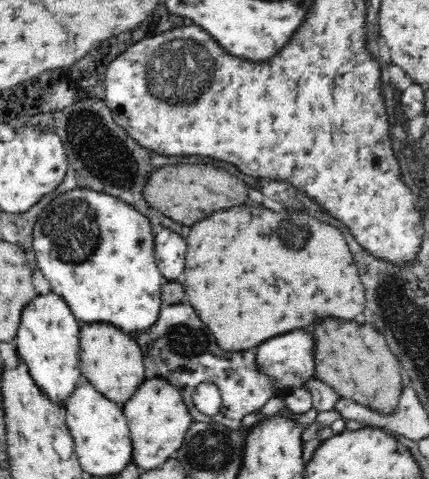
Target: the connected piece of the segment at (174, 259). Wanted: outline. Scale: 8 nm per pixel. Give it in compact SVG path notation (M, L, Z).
M162 230L155 236L155 261L167 281L176 281L184 272L184 250L186 242L170 230Z

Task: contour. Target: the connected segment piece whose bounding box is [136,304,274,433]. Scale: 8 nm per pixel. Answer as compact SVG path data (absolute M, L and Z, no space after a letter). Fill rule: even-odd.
M163 305L158 317L156 325L136 338L144 355L146 378L167 380L182 395L190 414L198 422L217 422L230 430L244 433L244 418L274 396L269 378L255 367L254 352L250 349L238 352L222 350L212 338L212 332L196 318L192 306ZM201 382L210 382L219 388L222 408L214 417L202 414L193 403L194 387Z

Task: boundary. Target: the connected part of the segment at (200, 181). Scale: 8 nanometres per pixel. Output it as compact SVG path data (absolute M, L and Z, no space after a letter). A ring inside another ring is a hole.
M168 166L160 168L150 174L148 186L144 188L146 202L159 210L166 218L194 226L200 220L206 220L214 212L230 210L234 206L246 206L248 204L248 192L246 186L230 176L228 172L220 172L212 166ZM178 192L190 192L190 194L178 194Z

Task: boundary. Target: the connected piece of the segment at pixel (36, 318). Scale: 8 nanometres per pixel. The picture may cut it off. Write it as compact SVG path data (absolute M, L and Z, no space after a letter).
M57 294L38 296L22 310L21 324L17 330L17 353L27 366L34 384L50 402L65 406L82 379L78 336L82 324L76 321L66 302Z

